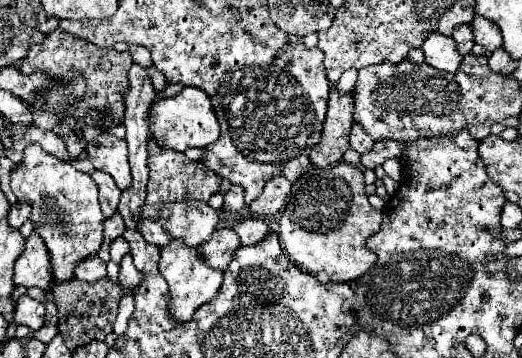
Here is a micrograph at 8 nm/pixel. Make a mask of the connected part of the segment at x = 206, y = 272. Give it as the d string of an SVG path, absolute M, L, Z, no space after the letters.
M175 239L161 249L159 271L163 279L169 283L169 295L171 295L169 313L177 321L189 321L195 309L199 309L203 303L211 301L217 295L223 281L223 271L211 269L211 265L207 265L207 261L199 257L199 251L195 247L187 247L183 245L183 241L175 241Z

